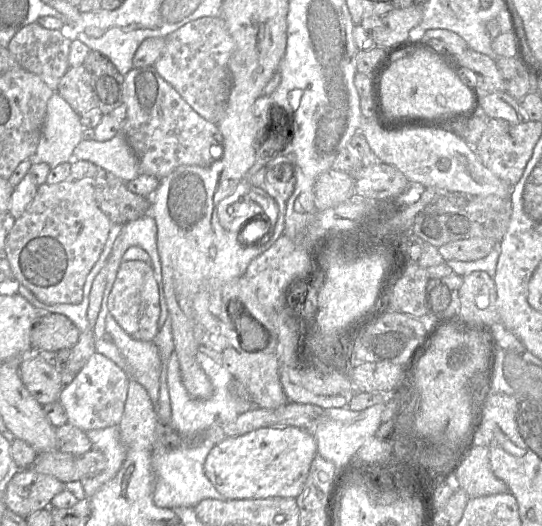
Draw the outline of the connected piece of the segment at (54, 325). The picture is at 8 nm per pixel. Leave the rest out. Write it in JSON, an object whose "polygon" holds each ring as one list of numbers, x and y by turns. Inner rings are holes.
{"polygon":[[48,313,40,316,31,328,31,350,59,351,71,349,79,340,80,331,65,315]]}

